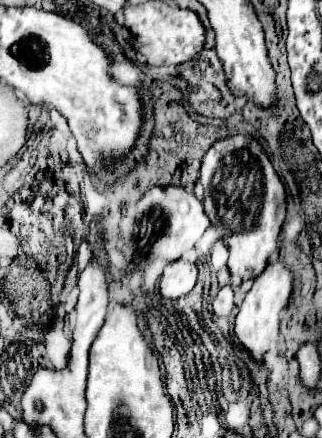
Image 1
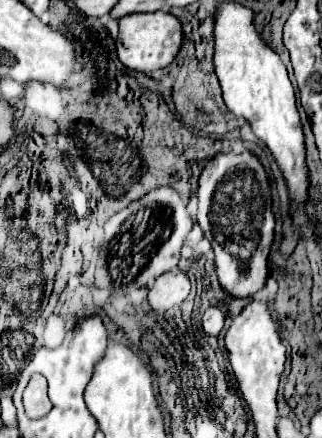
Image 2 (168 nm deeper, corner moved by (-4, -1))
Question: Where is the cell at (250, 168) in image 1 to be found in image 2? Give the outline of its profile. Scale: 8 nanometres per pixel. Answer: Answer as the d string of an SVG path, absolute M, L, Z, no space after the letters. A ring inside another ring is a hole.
M217 153L199 177L197 223L213 243L215 267L223 289L235 297L255 295L269 277L269 253L275 241L275 215L269 173L255 153Z

